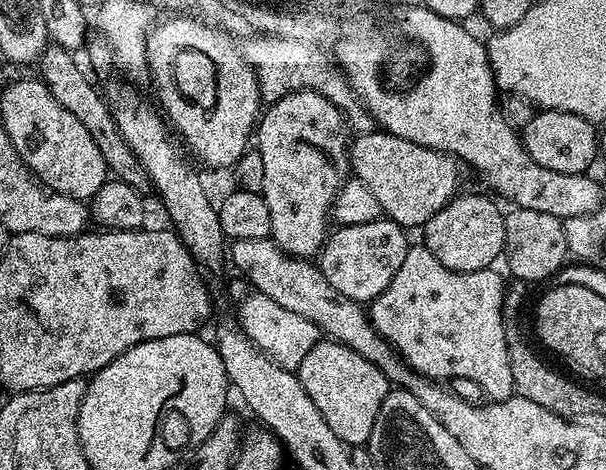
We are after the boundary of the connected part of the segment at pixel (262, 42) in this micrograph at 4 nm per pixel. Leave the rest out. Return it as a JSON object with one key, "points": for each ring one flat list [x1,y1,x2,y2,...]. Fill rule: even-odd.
{"points":[[258,35,248,39,241,51,247,57,255,75,259,77,259,95,264,101,274,102,291,92,310,90,321,94,321,98,329,98,333,106,343,112,343,119,352,133,362,134,376,131,375,119,365,110,365,106,357,98,353,86,349,86,347,76,334,59,331,60,326,51,316,50,310,44,301,41,284,40,281,37]]}

